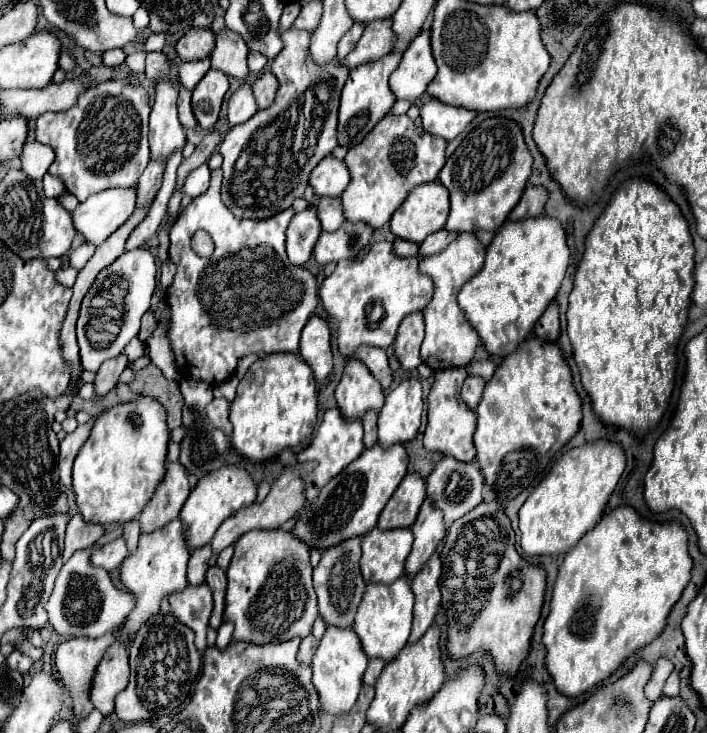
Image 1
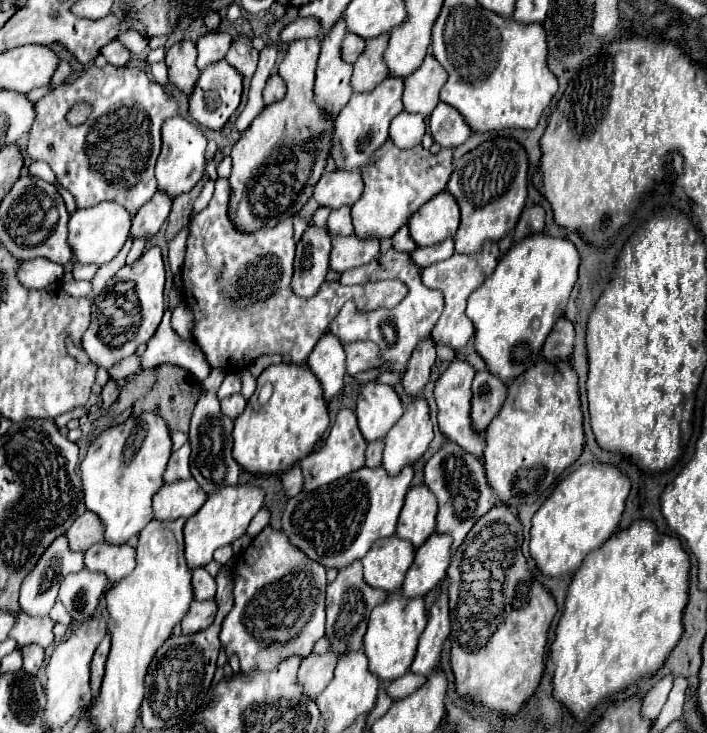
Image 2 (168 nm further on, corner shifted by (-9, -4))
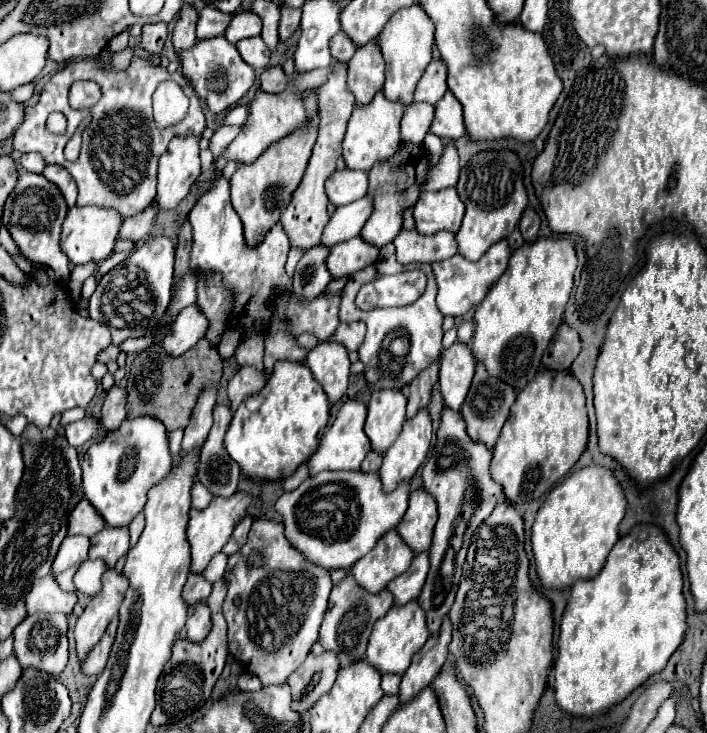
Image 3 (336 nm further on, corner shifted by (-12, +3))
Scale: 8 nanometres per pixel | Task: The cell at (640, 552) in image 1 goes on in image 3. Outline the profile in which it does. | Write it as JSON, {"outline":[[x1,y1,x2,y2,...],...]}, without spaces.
{"outline":[[636,525,628,535,616,541,596,577,580,579,570,589,560,625,558,657,554,661,554,693,558,707,574,717,592,717,608,711,648,677,666,667,670,655,682,643,684,633,686,601,682,595,680,557,660,527]]}

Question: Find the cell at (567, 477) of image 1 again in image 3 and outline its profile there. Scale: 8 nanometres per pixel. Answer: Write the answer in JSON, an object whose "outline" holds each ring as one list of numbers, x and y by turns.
{"outline":[[582,467,554,487,538,509,532,525,532,551,542,585,564,589,572,587,576,579,594,577,618,541,618,525,624,511,624,489,616,475,606,467]]}

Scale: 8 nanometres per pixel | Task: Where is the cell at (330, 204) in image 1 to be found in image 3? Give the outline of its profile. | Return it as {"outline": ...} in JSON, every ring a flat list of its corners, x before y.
{"outline":[[362,197,358,201,348,203,348,205,336,207,334,215,330,217,330,221,324,229,322,243,326,247,332,247,338,241,348,241,348,239,360,235,364,223,370,217,370,207,372,207,372,203,368,197]]}

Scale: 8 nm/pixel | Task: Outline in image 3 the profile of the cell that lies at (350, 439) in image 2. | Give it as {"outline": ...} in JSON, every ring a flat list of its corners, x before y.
{"outline":[[356,399,344,401,344,405,336,415,336,421,326,429,318,449,308,459,310,475,318,475,320,471,328,471,328,469,352,469,352,471,360,469,360,463,370,451,370,439,364,433,364,419,366,419,366,405,362,401]]}

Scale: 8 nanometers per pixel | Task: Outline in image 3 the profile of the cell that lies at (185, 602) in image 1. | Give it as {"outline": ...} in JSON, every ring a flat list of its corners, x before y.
{"outline":[[198,601,192,607,194,607,194,613,186,619,186,631,188,631,188,639,198,643,208,635,208,629,212,627,210,607,208,607,208,601]]}

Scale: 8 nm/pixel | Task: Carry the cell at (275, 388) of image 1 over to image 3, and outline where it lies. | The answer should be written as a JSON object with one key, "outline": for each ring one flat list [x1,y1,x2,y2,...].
{"outline":[[278,361,262,391,240,403,224,445,242,473,256,479,286,479,316,451,328,425,330,403,304,363]]}

